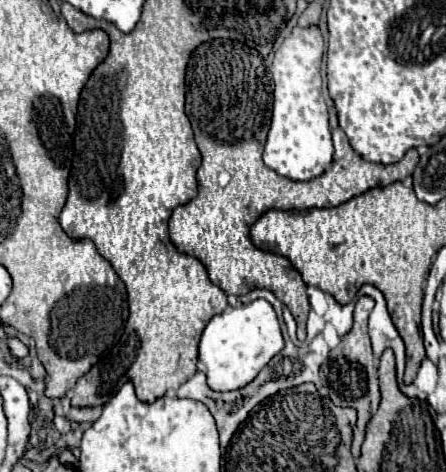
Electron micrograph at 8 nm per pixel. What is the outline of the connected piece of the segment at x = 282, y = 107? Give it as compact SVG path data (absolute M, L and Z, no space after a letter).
M296 26L278 48L270 66L274 80L274 110L264 148L264 164L290 180L312 180L332 162L328 108L320 92L322 52L324 42L318 26Z

